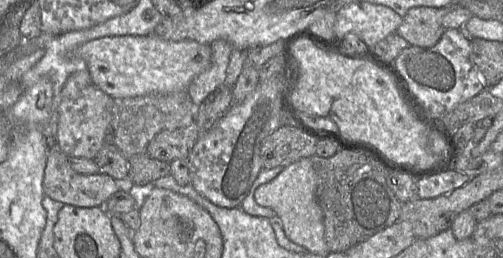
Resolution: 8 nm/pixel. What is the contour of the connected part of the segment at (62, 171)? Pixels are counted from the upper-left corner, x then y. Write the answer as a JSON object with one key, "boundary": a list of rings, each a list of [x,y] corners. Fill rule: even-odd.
{"boundary":[[[48,150],[47,163],[43,178],[44,194],[54,201],[81,208],[102,208],[109,198],[117,192],[117,180],[109,175],[82,175],[70,165],[70,158],[60,150]]]}

